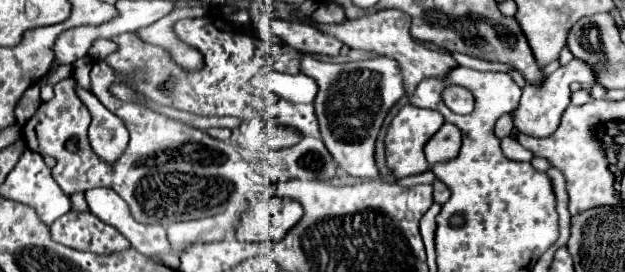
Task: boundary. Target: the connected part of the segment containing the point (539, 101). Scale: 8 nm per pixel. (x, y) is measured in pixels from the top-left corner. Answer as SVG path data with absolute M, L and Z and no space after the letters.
M571 60L567 66L555 70L551 76L543 78L539 84L525 84L523 88L523 96L519 106L511 112L513 116L513 124L521 134L527 136L549 136L557 130L559 126L559 118L563 114L563 110L569 106L569 84L571 82L591 82L595 84L595 76L591 72L591 68L587 68L587 64L583 64L581 60Z

